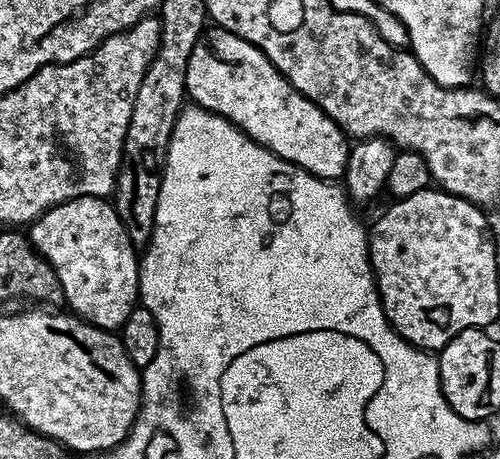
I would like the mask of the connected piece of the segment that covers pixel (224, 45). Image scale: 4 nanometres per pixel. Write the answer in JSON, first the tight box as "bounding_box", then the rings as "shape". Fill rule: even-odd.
{"bounding_box":[186,28,350,180],"shape":[[[208,28],[186,64],[187,97],[195,105],[233,122],[260,146],[293,162],[316,178],[340,180],[348,167],[350,139],[318,104],[295,90],[288,79],[254,44],[234,32]]]}

